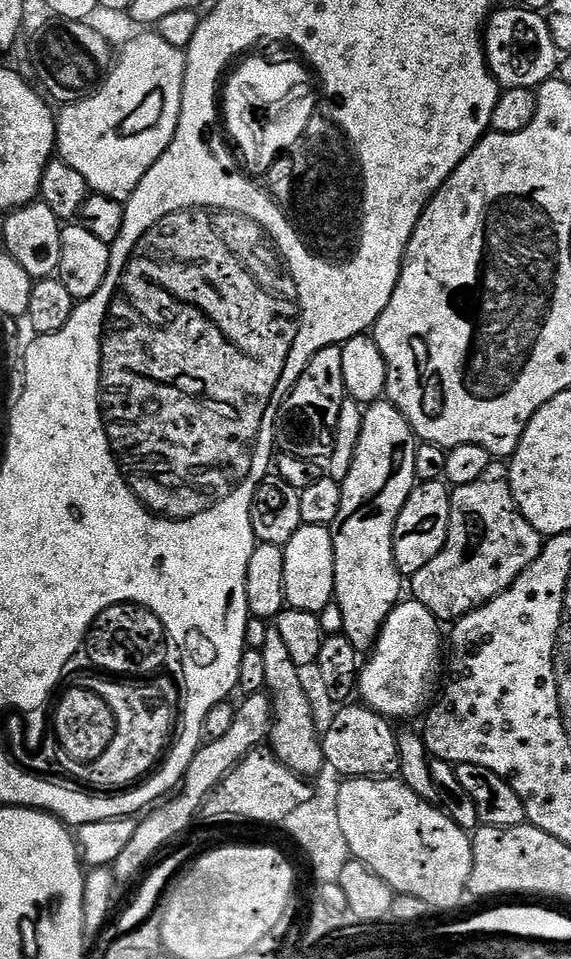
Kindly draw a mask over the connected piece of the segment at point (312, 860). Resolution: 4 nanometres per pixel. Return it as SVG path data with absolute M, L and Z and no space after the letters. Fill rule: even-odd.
M323 767L314 778L314 791L310 802L302 802L298 810L287 816L282 825L283 831L288 831L288 836L304 851L312 872L317 876L317 881L339 881L342 866L346 866L350 853L346 846L346 838L342 838L342 830L338 826L338 790L342 777L338 770Z

